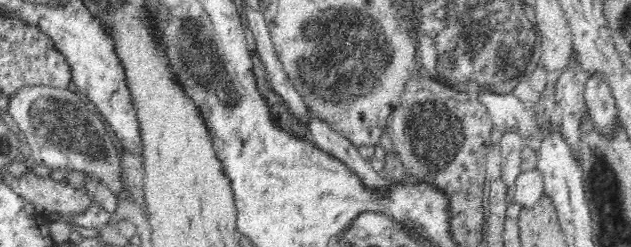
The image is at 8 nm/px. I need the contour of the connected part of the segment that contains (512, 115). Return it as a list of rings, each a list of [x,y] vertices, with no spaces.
[[[476,90],[474,91],[474,98],[478,99],[485,108],[488,109],[488,115],[495,122],[495,127],[501,129],[502,133],[507,130],[515,130],[521,138],[531,137],[531,132],[539,132],[535,123],[535,112],[533,110],[526,110],[521,102],[513,94],[498,94],[491,93],[490,90]]]

